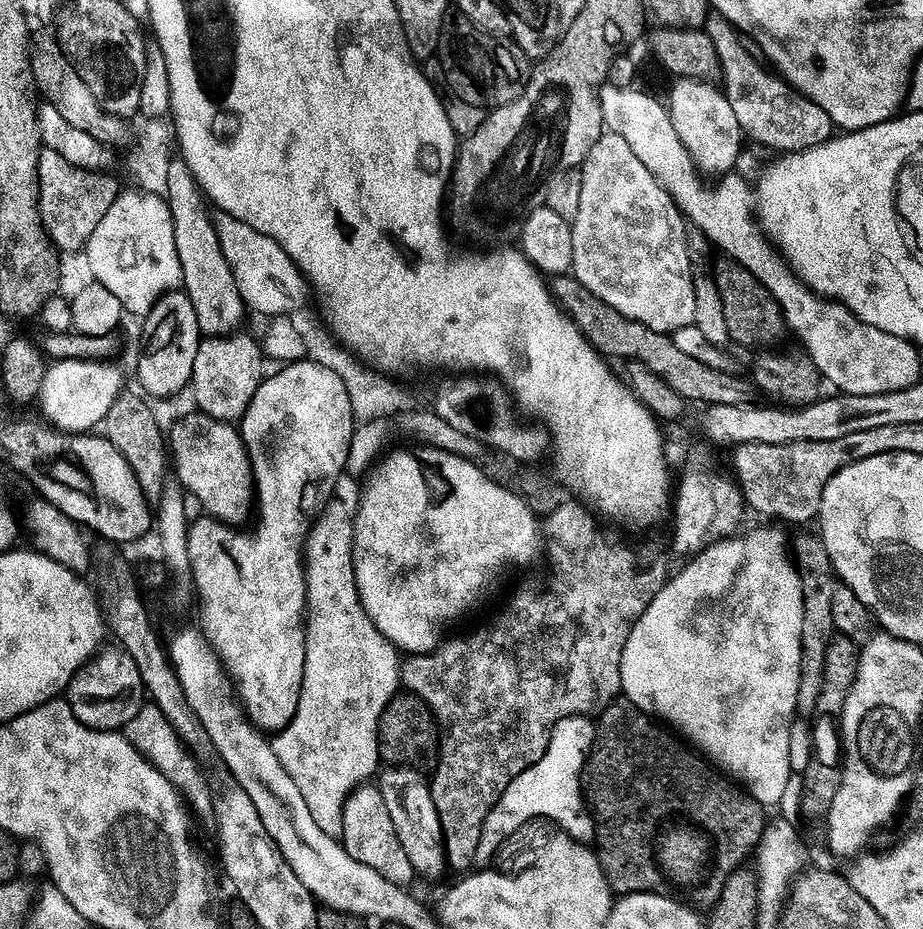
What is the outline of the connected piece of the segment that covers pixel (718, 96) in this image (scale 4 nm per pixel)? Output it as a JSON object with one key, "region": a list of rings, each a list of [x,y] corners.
{"region":[[[680,78],[675,83],[677,84],[672,88],[672,97],[666,100],[666,107],[682,146],[701,173],[731,173],[740,156],[742,133],[727,96],[715,83],[706,80]]]}

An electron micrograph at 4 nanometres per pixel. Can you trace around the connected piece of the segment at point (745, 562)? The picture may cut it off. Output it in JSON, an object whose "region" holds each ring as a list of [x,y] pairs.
{"region":[[[756,528],[753,532],[746,532],[702,549],[685,563],[688,565],[681,572],[673,571],[665,580],[662,590],[658,590],[658,594],[654,594],[654,602],[650,602],[650,606],[646,606],[642,618],[638,618],[638,622],[630,632],[630,638],[626,640],[622,656],[622,670],[620,671],[620,691],[623,699],[629,700],[631,704],[637,704],[643,712],[649,713],[661,721],[669,720],[669,722],[664,722],[671,725],[685,741],[693,740],[693,742],[688,742],[695,745],[713,765],[719,766],[729,777],[739,781],[757,802],[765,806],[771,806],[771,804],[776,806],[779,805],[782,798],[782,790],[786,790],[786,782],[794,774],[790,766],[790,729],[792,729],[793,719],[798,712],[796,699],[798,698],[798,678],[800,677],[804,595],[802,594],[800,574],[796,571],[789,541],[787,539],[784,541],[783,530],[780,528]]]}

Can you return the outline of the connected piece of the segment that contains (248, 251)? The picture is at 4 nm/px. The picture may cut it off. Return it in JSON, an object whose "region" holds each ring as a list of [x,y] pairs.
{"region":[[[223,210],[213,215],[213,224],[223,257],[231,267],[239,297],[251,313],[254,311],[265,318],[275,318],[286,316],[307,305],[306,300],[308,296],[310,298],[308,281],[272,236],[254,230],[252,226],[247,226],[241,219]]]}

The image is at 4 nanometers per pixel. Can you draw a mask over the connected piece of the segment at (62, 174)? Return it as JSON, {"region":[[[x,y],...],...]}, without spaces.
{"region":[[[41,147],[38,170],[38,210],[44,233],[61,253],[79,253],[88,243],[90,234],[98,226],[98,222],[110,210],[116,197],[122,191],[114,177],[107,171],[91,172],[85,168],[71,164],[62,158],[55,148]]]}

